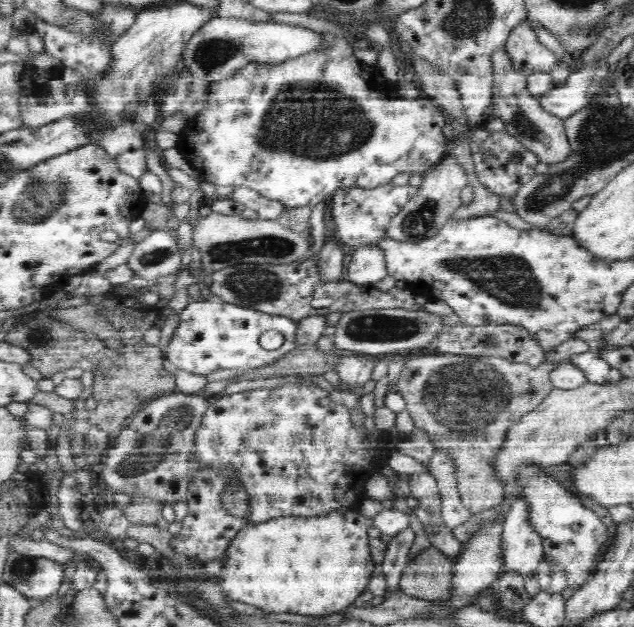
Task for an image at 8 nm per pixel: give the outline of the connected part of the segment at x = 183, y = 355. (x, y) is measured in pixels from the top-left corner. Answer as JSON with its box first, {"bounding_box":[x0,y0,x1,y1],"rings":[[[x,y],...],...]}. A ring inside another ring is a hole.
{"bounding_box":[165,297,297,375],"rings":[[[218,297],[210,301],[190,302],[180,314],[180,325],[175,330],[165,359],[180,370],[206,375],[216,370],[248,370],[272,364],[285,353],[295,349],[297,324],[287,317],[264,314],[260,311],[227,303]],[[274,330],[284,336],[284,344],[274,351],[260,346],[260,337]]]}

